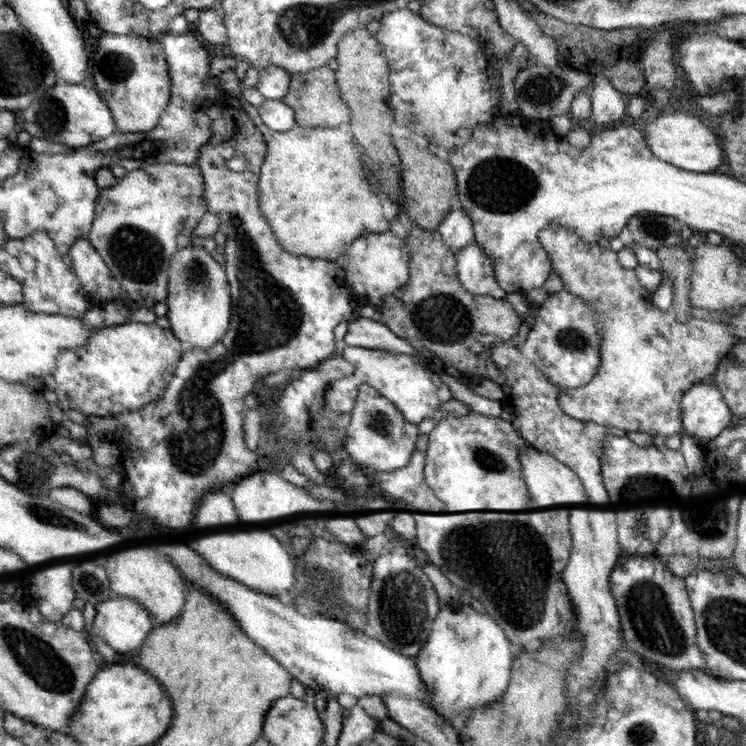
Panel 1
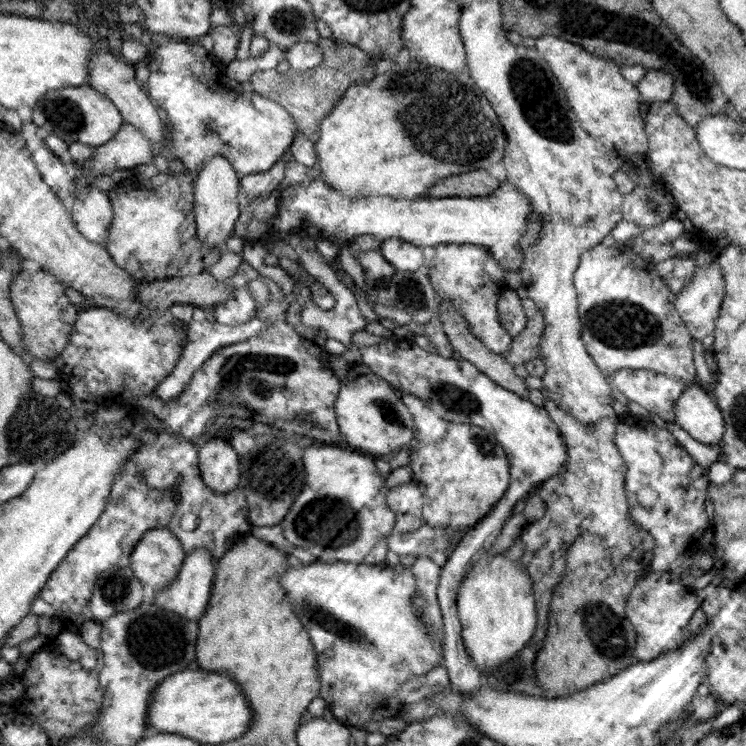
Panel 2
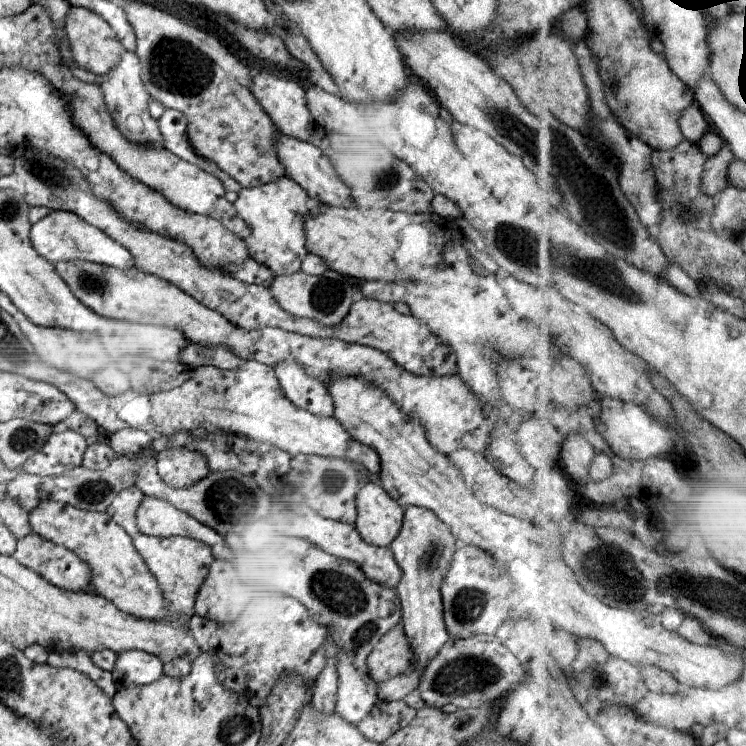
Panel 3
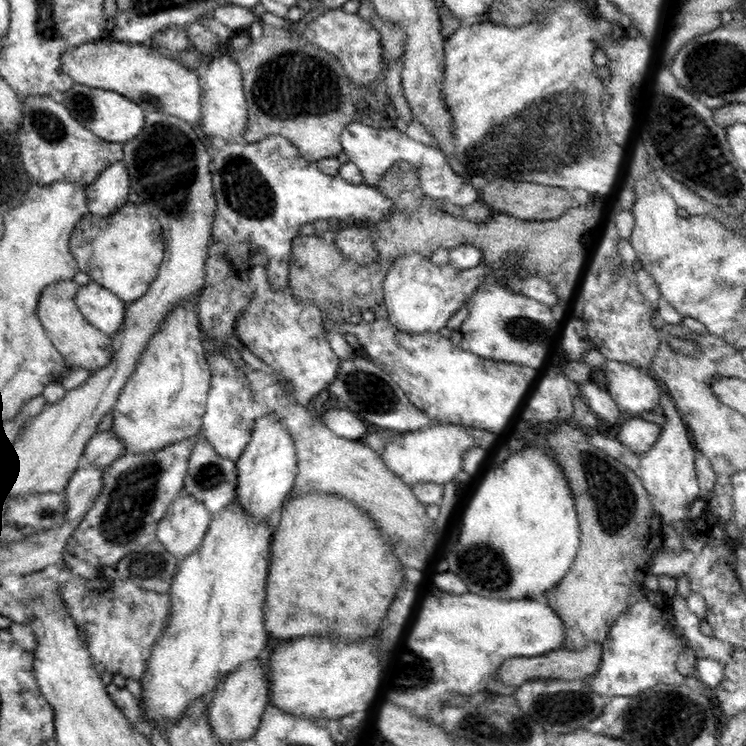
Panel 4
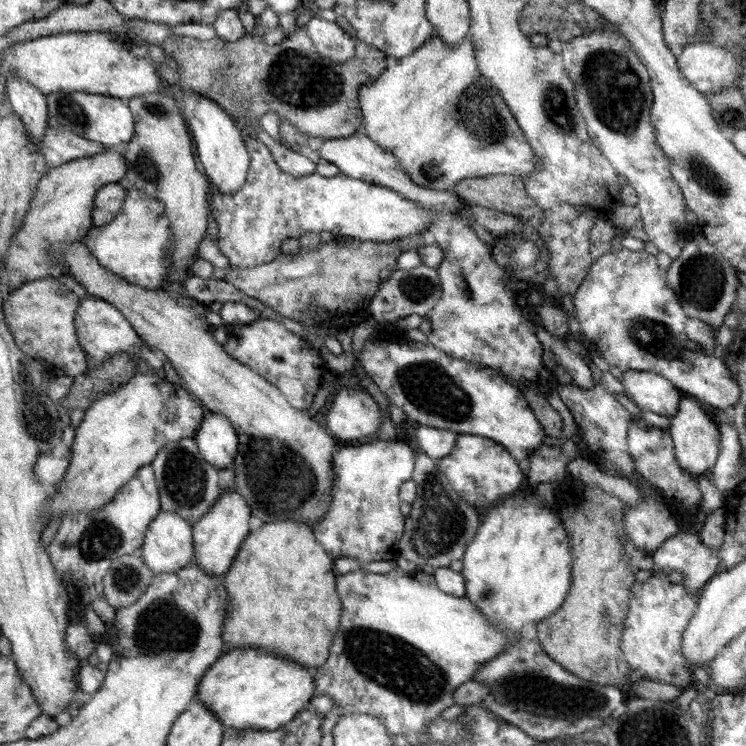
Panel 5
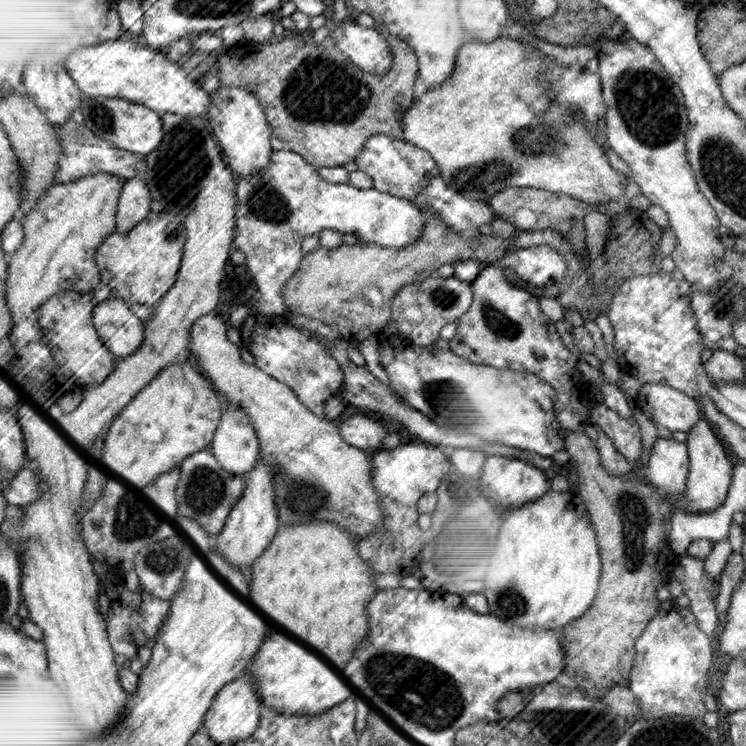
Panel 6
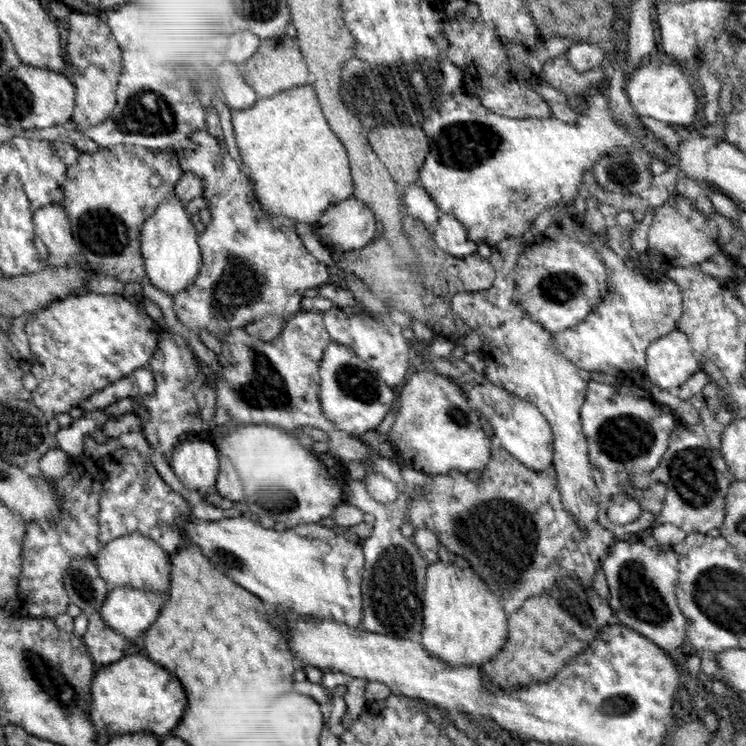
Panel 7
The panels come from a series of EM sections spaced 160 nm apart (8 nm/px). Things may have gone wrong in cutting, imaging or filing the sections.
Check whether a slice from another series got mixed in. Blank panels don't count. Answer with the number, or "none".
3

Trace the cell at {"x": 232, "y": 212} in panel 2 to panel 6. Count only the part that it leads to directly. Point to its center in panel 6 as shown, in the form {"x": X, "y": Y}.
{"x": 239, "y": 122}

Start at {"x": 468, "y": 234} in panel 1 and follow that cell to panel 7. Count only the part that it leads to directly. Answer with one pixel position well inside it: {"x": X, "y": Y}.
{"x": 421, "y": 205}

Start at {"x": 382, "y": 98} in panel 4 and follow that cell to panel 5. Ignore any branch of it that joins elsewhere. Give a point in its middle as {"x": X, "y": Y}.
{"x": 248, "y": 78}

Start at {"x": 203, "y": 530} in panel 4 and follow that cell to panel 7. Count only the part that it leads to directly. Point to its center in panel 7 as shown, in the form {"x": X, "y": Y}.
{"x": 133, "y": 560}

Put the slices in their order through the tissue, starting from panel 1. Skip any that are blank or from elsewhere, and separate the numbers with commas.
1, 7, 2, 5, 6, 4

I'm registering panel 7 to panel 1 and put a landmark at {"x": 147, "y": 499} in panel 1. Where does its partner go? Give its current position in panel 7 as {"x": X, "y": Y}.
{"x": 123, "y": 463}

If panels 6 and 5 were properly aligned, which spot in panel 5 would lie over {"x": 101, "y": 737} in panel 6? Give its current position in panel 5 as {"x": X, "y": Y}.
{"x": 79, "y": 741}

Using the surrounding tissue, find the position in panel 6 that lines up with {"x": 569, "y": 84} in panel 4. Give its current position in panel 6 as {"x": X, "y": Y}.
{"x": 579, "y": 89}

